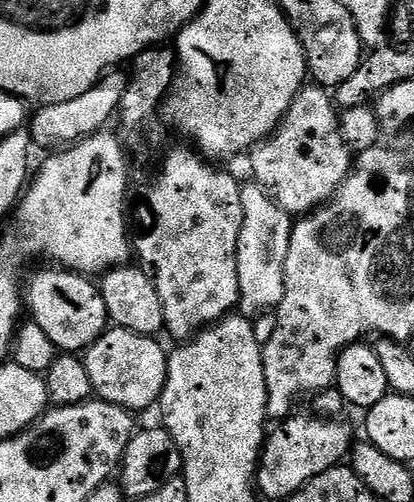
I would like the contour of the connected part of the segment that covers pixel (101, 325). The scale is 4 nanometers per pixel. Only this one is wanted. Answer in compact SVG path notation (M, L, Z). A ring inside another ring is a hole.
M66 269L51 270L55 271L39 271L25 283L26 310L29 315L31 311L30 318L45 329L45 337L49 337L60 352L86 352L108 330L105 297L88 276Z

